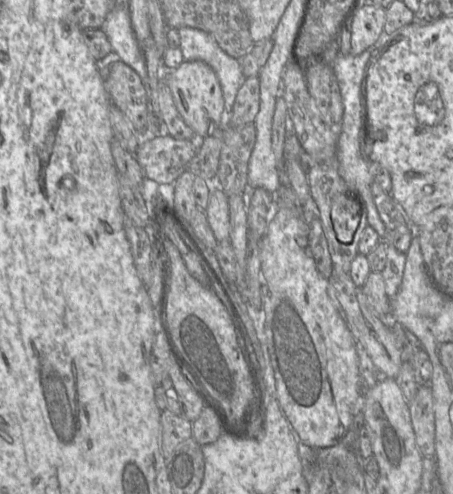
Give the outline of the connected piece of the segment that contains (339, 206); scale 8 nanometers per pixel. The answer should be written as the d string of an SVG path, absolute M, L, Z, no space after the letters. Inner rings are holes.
M337 194L332 199L331 220L337 239L350 243L361 220L362 207L356 197Z

